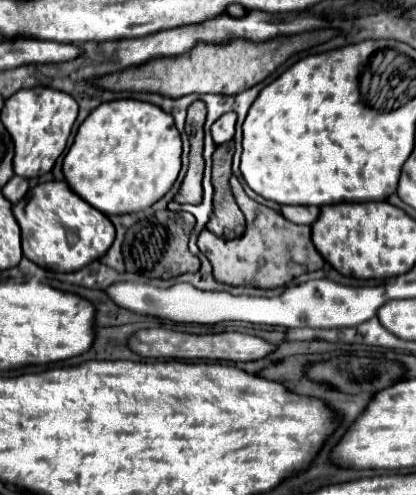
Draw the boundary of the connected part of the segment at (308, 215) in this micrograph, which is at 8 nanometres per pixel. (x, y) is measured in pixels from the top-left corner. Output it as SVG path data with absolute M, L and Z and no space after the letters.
M282 206L282 216L294 224L312 226L320 216L318 206Z

